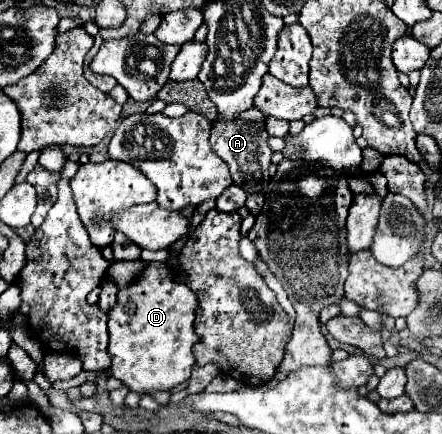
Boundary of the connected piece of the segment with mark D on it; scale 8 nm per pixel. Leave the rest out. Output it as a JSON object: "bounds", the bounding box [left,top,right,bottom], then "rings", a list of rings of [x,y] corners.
{"bounds":[108,262,198,394],"rings":[[[150,262],[132,284],[118,290],[118,300],[108,312],[108,354],[112,358],[108,372],[138,394],[170,390],[186,382],[194,366],[192,346],[198,342],[192,328],[196,308],[194,292],[176,282],[166,264]]]}

